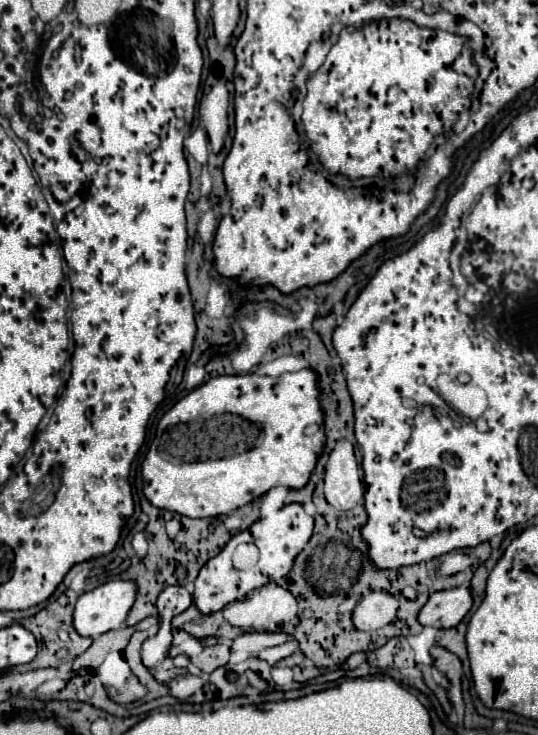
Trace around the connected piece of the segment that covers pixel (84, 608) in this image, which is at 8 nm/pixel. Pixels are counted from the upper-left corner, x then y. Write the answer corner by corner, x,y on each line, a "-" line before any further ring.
109,581
83,593
75,603
73,627
81,637
99,637
111,629
121,629
135,601
131,581

